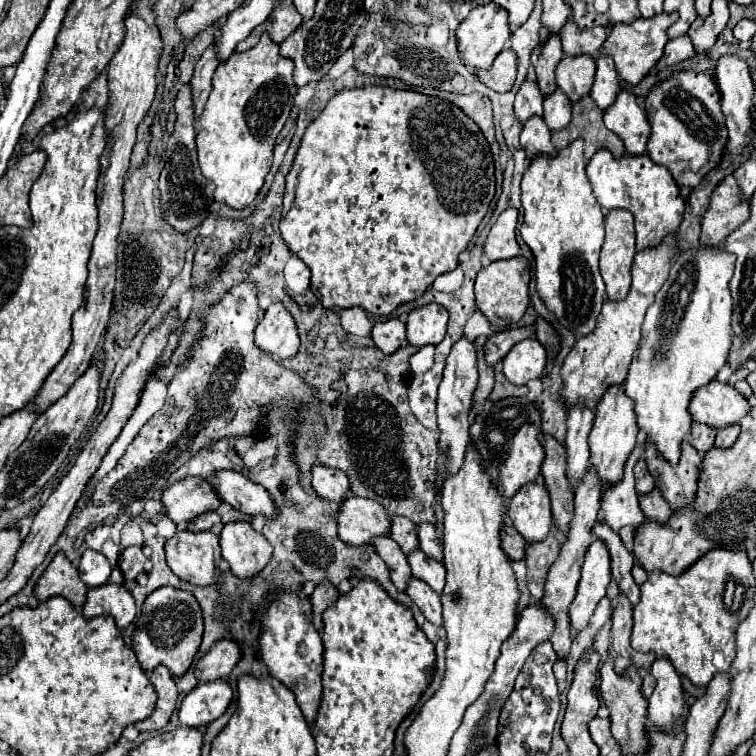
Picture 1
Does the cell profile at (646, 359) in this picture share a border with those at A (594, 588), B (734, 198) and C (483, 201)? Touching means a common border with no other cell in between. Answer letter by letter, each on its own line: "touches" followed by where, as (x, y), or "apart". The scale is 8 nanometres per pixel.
A: apart
B: touches (707, 246)
C: apart

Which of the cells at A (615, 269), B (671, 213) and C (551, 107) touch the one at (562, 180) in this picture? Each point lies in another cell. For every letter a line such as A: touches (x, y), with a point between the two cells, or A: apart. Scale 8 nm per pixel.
A: touches (599, 257)
B: touches (593, 189)
C: touches (546, 124)

